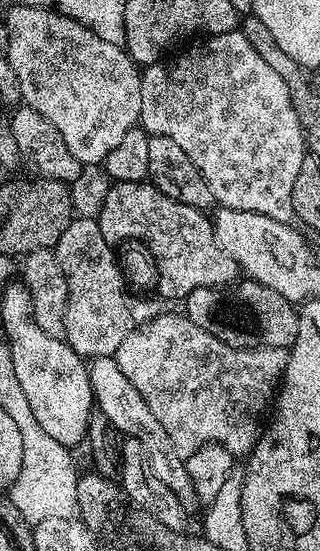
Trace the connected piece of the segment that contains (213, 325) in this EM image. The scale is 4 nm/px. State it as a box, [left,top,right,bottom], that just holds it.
[185,279,297,349]

